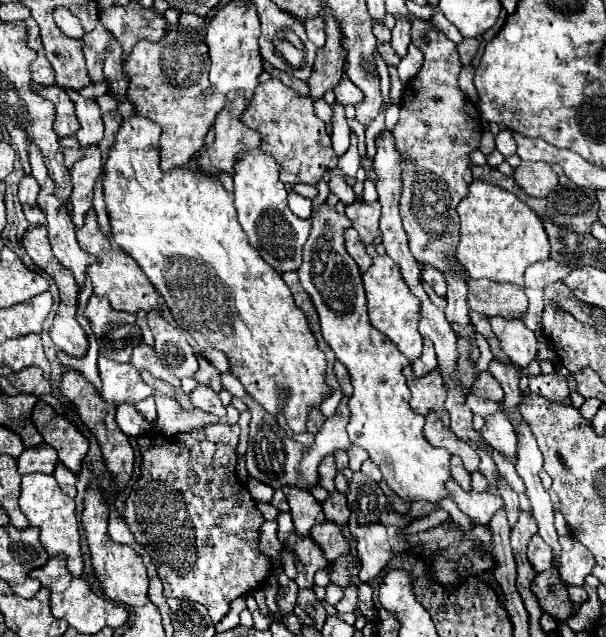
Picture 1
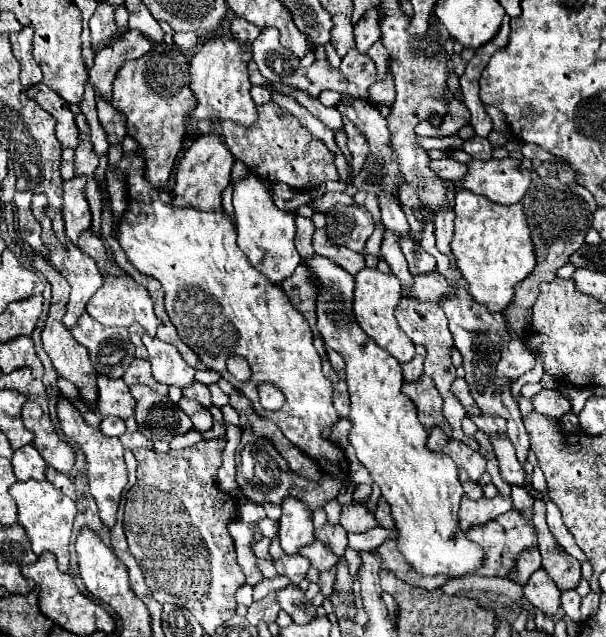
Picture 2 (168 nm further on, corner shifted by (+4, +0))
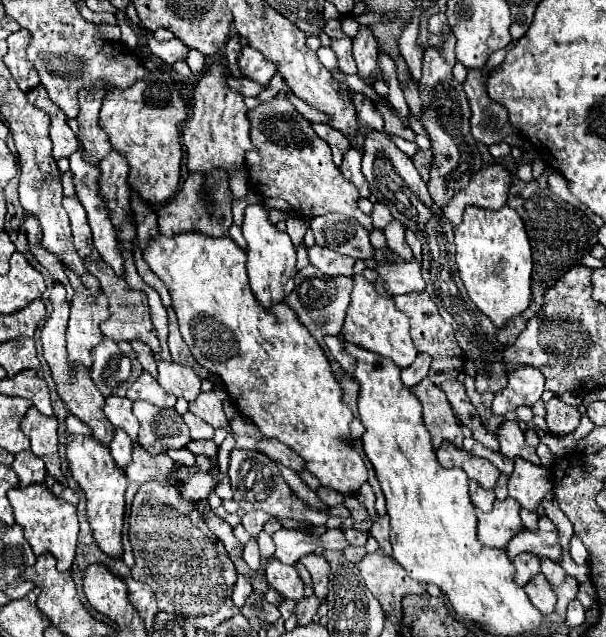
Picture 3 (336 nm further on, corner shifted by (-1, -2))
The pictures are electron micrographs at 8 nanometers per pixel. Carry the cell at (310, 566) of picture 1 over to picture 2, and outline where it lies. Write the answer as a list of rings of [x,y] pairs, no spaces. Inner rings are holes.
[[[275,536],[271,540],[269,552],[273,556],[277,572],[281,576],[289,576],[293,584],[299,584],[307,576],[307,570],[311,568],[309,560],[305,560],[301,554],[287,554],[287,552],[283,552],[281,544],[279,544],[279,536]]]

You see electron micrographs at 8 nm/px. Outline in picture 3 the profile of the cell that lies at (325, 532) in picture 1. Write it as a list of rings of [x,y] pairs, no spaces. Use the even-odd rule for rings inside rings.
[[[308,554],[300,562],[308,568],[308,572],[312,576],[314,596],[316,598],[326,598],[326,594],[328,594],[328,572],[330,572],[330,566],[328,566],[326,558],[324,556],[316,556],[316,554]]]

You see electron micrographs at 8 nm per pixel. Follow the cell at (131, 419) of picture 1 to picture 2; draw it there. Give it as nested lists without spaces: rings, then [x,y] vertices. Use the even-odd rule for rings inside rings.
[[[115,416],[103,418],[101,432],[107,434],[107,436],[121,436],[125,432],[125,422],[121,418],[115,418]]]

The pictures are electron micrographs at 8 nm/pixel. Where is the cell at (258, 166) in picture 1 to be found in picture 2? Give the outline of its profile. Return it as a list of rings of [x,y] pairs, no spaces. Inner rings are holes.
[[[247,174],[233,182],[233,206],[237,224],[237,244],[247,254],[251,266],[279,284],[299,266],[301,256],[295,248],[295,212],[285,212],[275,206],[269,184],[255,174]]]

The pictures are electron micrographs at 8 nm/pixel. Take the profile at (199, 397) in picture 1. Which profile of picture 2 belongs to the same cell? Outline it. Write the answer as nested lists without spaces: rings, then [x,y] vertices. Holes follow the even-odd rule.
[[[181,398],[177,406],[181,406],[183,412],[189,414],[189,418],[193,420],[193,428],[195,428],[195,430],[205,432],[205,430],[209,430],[209,428],[213,426],[213,416],[211,416],[211,412],[209,412],[205,406],[201,406],[197,400]]]

